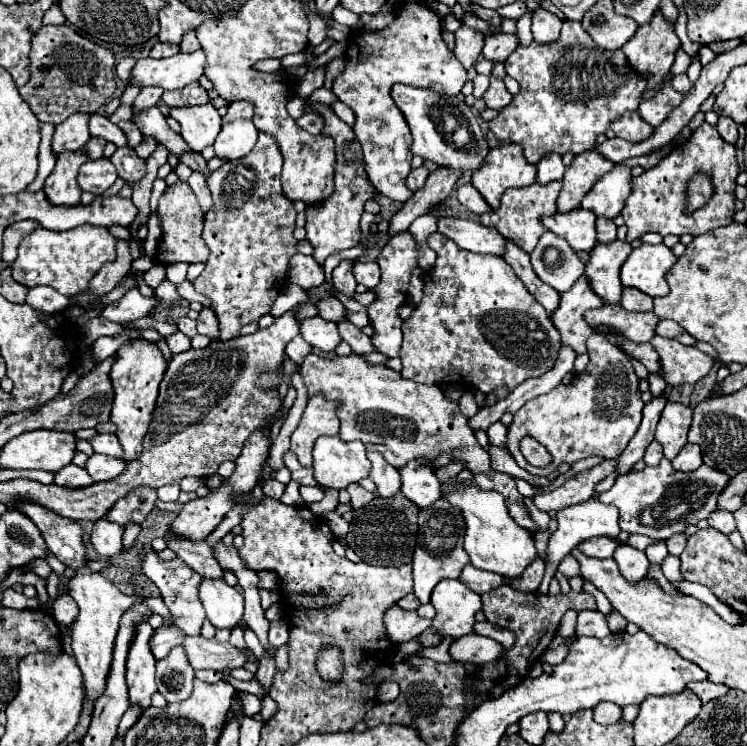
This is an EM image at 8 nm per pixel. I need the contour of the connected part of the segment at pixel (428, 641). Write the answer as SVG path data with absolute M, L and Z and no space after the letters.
M426 630L426 632L422 632L422 634L418 636L418 642L420 642L422 646L438 646L438 644L442 642L442 636L440 636L440 632L436 632L436 630Z

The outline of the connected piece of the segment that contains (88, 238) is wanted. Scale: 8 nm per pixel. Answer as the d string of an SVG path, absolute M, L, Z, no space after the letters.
M36 226L32 234L20 240L18 258L12 264L12 276L28 288L46 284L64 296L76 296L86 290L92 276L108 262L116 258L116 238L108 228L74 228L68 232L48 232Z

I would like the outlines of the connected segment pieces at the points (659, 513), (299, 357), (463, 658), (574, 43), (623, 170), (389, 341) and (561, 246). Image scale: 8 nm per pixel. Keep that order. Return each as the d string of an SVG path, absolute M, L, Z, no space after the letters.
M662 458L658 466L646 466L644 470L630 472L628 476L618 476L608 492L594 494L604 504L612 504L620 510L622 530L630 534L644 534L652 540L666 540L672 534L684 532L686 526L706 520L710 512L718 506L718 496L730 482L726 472L702 464L694 472L676 472L672 464Z
M298 334L296 338L292 338L292 342L288 342L288 346L286 346L286 354L288 354L288 358L294 362L294 364L302 364L302 360L308 356L312 352L312 346Z
M466 634L456 638L450 648L448 654L454 662L462 662L462 664L486 664L486 662L494 662L496 658L500 658L502 646L498 642L492 642L490 638L478 636L478 634Z
M564 20L560 38L550 44L540 44L536 40L532 40L528 46L518 44L506 60L506 72L520 84L520 92L504 110L498 112L494 120L490 120L488 126L500 140L520 144L530 164L538 164L538 160L548 152L580 154L592 150L596 138L608 130L616 116L624 114L626 108L638 110L642 92L646 88L646 78L630 66L622 50L604 50L596 46L582 24L572 20Z
M616 164L612 172L604 174L594 188L584 196L582 208L594 210L596 216L616 218L632 192L632 174L628 166Z
M400 232L400 234L390 238L387 245L384 246L382 254L377 259L381 270L379 285L374 289L377 298L366 308L366 312L368 312L368 318L370 318L370 326L374 328L372 344L374 344L376 352L380 352L380 354L384 354L388 358L398 356L398 352L400 352L400 344L402 344L400 326L402 326L402 320L398 316L398 308L402 306L402 302L406 302L410 270L418 262L416 256L418 256L418 252L416 252L416 242L414 242L412 234L410 232Z
M544 232L540 236L540 242L530 256L532 268L540 280L556 288L560 294L584 274L584 264L572 246L562 236L554 236L552 232Z

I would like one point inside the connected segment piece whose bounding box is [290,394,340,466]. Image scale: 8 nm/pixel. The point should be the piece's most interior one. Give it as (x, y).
(319, 418)

